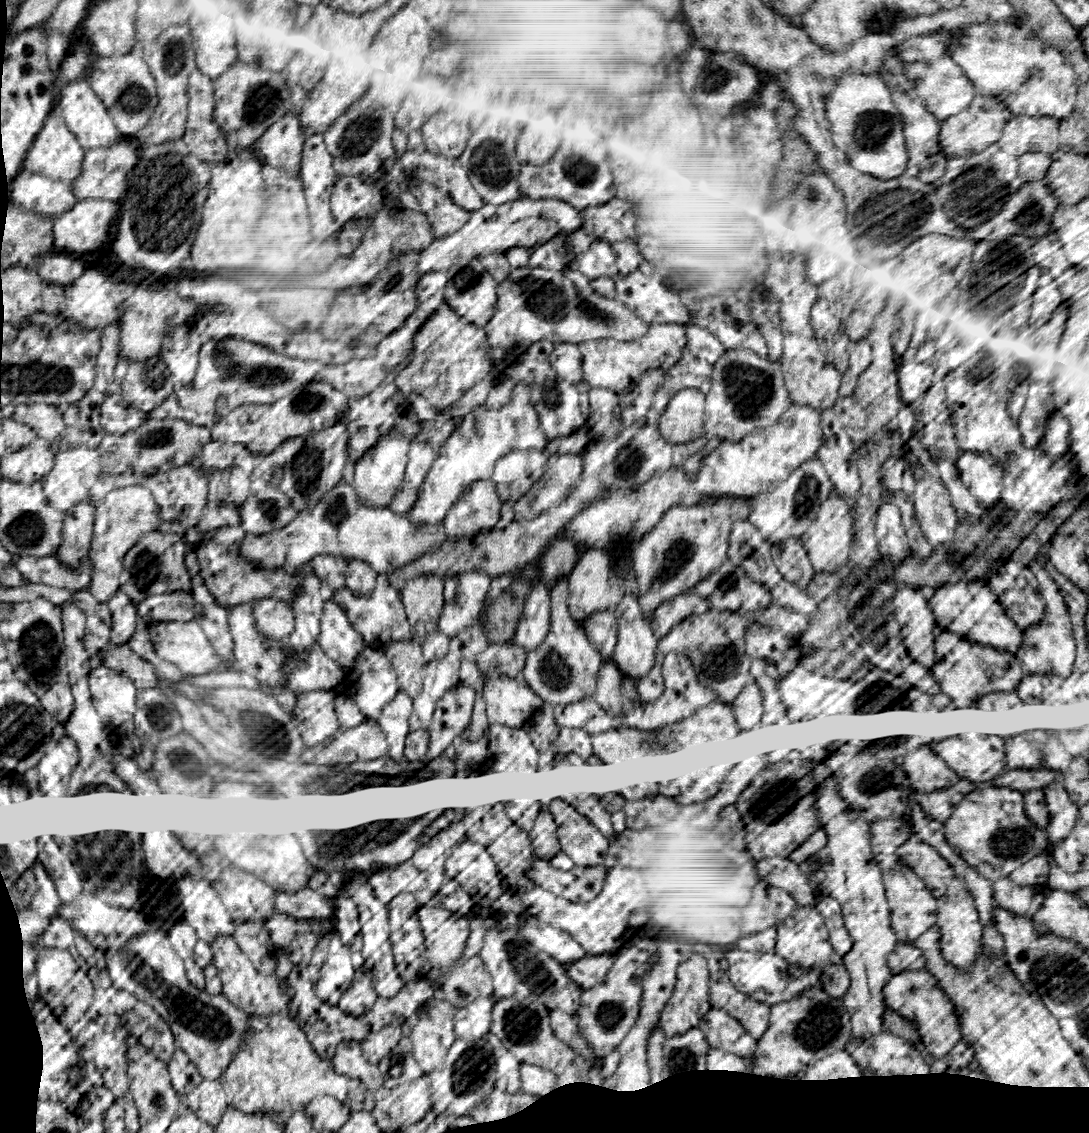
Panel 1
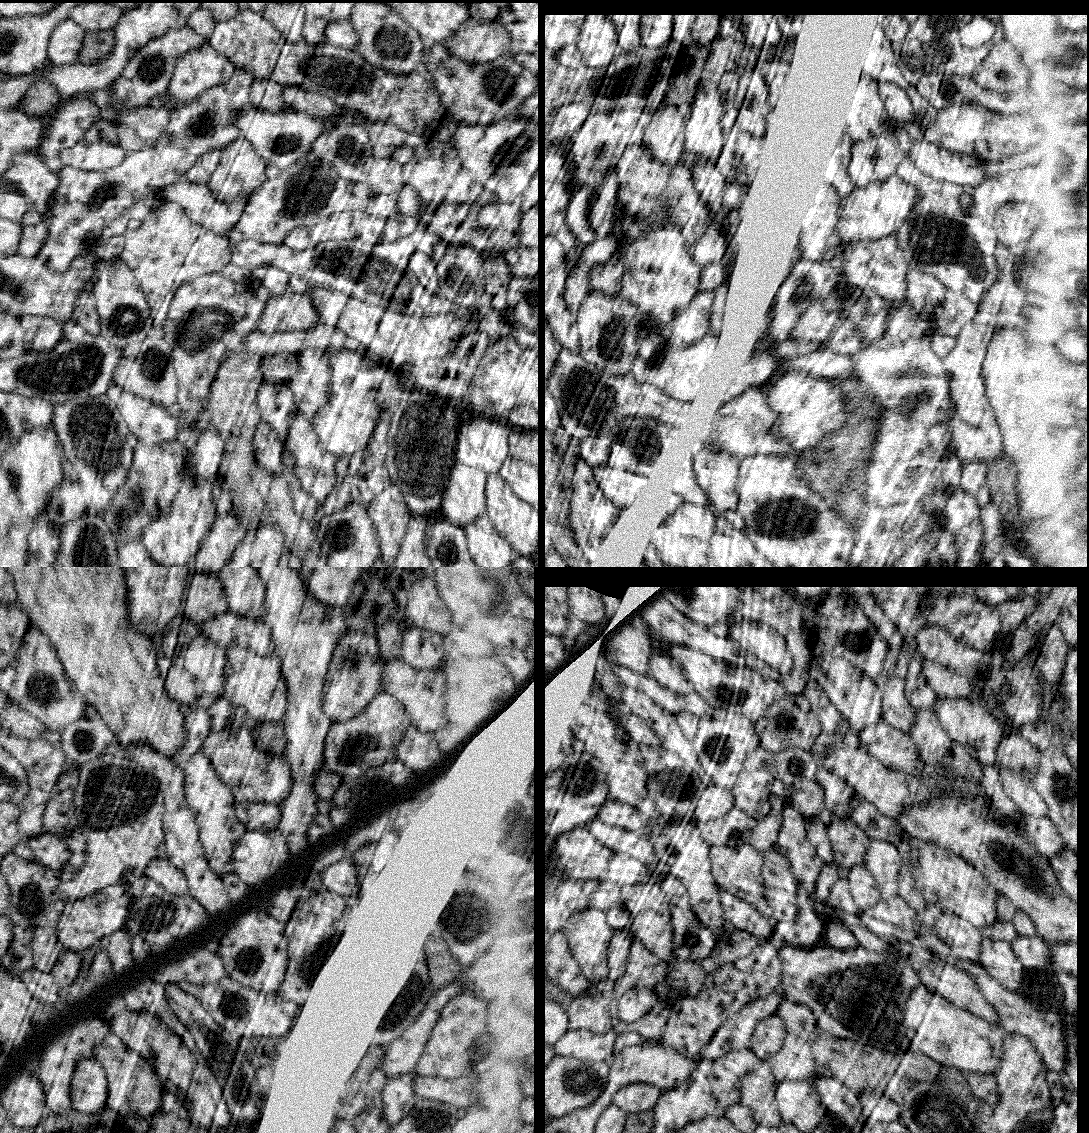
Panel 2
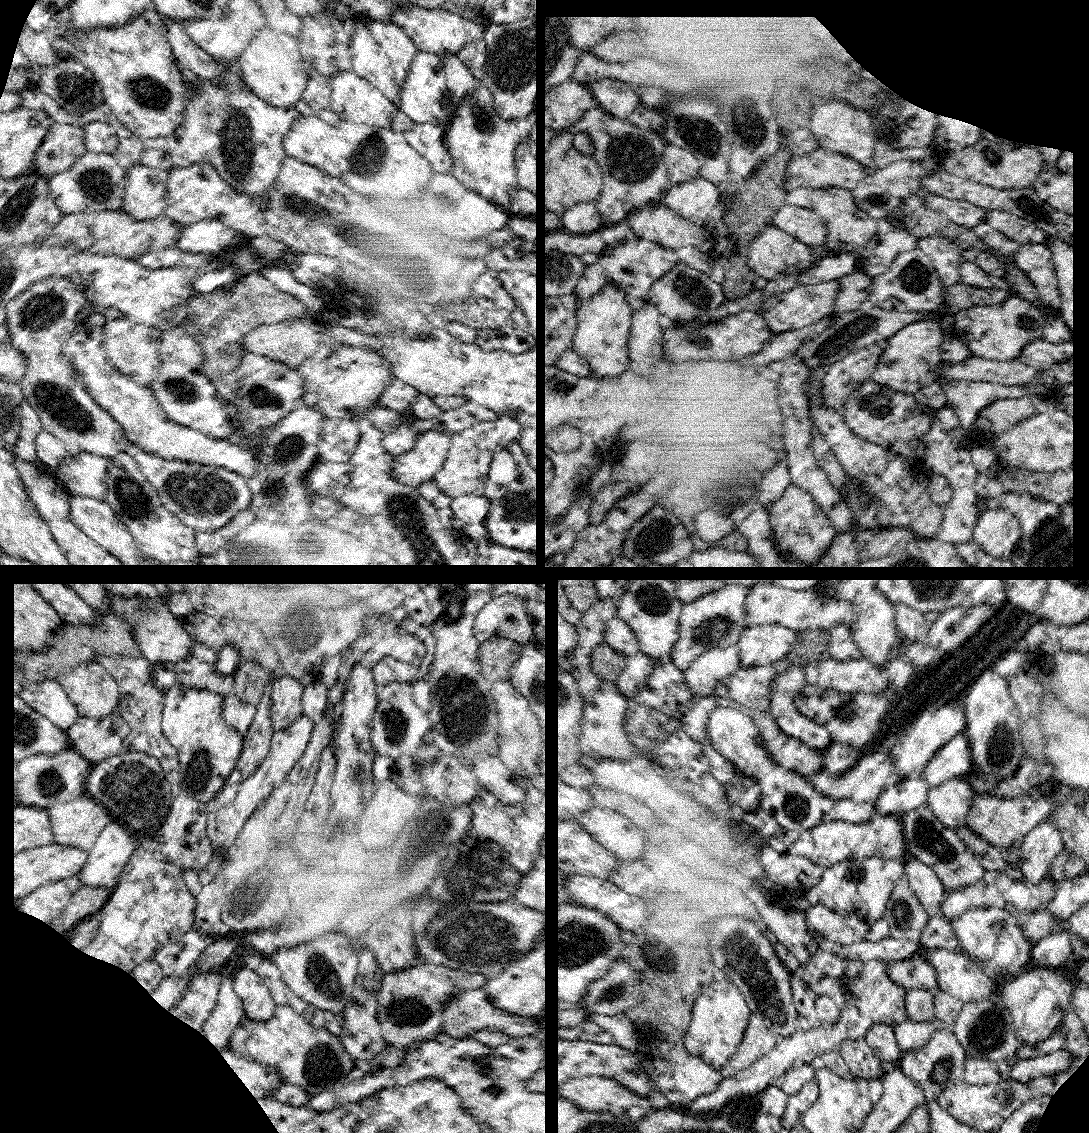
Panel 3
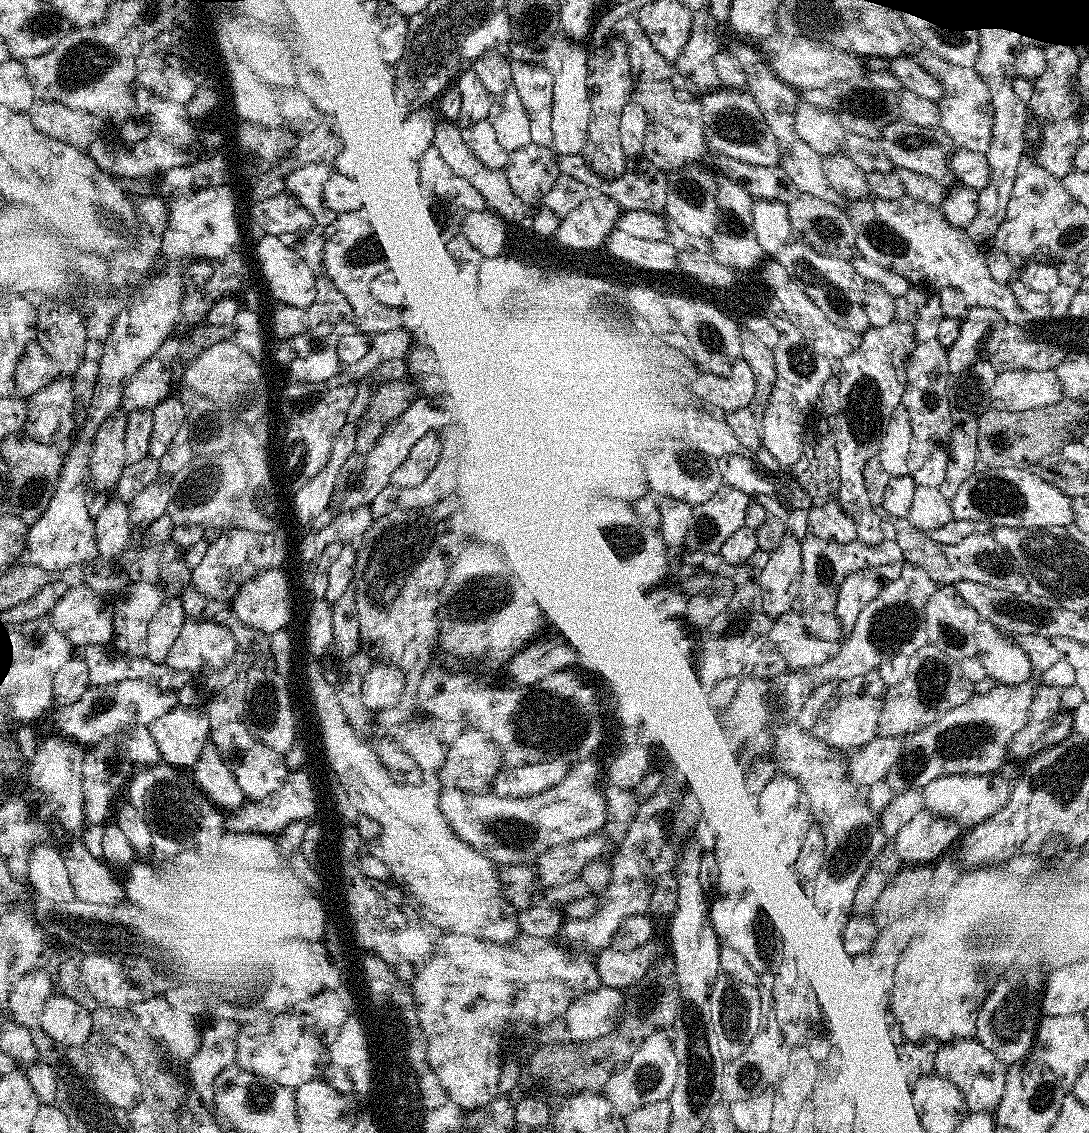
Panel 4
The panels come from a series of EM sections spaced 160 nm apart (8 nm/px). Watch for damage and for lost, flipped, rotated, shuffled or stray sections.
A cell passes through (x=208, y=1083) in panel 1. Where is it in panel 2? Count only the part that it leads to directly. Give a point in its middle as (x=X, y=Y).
(x=1024, y=793)

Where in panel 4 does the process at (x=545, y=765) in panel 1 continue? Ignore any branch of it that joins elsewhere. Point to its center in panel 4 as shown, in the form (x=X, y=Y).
(x=744, y=425)

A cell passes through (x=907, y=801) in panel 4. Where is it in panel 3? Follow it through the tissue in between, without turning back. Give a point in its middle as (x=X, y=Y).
(x=313, y=699)

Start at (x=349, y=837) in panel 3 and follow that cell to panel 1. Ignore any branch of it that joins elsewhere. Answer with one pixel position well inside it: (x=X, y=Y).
(x=227, y=485)

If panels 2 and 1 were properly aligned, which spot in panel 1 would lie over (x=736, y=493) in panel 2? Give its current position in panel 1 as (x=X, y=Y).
(x=913, y=151)

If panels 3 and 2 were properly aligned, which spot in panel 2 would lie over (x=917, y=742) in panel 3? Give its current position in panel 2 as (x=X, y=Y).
(x=592, y=862)

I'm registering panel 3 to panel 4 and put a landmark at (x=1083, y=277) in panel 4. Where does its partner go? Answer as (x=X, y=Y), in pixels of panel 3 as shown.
(x=791, y=1127)

